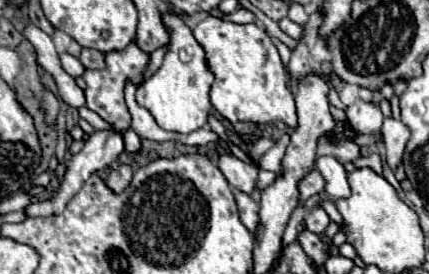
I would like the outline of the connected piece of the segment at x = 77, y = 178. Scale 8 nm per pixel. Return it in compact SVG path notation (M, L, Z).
M95 131L91 137L87 137L83 149L81 149L77 155L73 155L73 157L69 157L69 159L65 161L65 167L67 167L67 169L65 169L63 181L61 181L59 189L55 191L55 195L49 197L49 199L45 199L45 201L29 203L29 205L25 207L25 215L27 215L27 217L49 217L49 215L61 213L61 211L65 209L65 205L71 201L71 197L73 197L73 195L81 189L81 185L89 179L89 175L93 175L95 171L105 169L105 165L109 167L109 165L121 155L121 151L123 151L123 137L121 137L119 133L113 133L113 131Z

